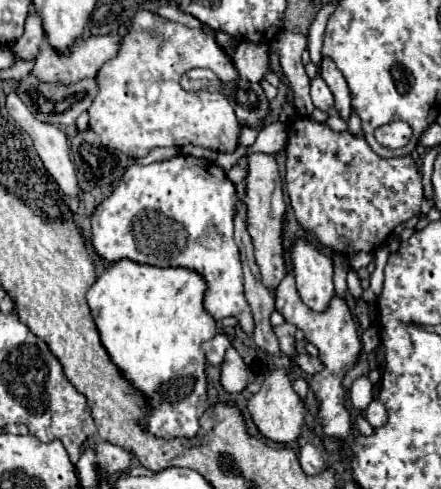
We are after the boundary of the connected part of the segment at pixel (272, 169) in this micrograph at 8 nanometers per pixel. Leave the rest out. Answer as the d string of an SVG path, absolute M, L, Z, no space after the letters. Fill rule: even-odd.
M248 154L248 176L246 176L246 228L254 244L254 258L260 268L262 284L268 290L276 290L280 280L286 276L284 252L282 252L282 222L286 204L282 198L282 180L274 156L268 154Z

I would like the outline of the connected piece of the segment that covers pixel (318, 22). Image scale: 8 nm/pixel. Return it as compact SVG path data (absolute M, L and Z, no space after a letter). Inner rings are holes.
M326 4L318 10L312 26L310 26L310 34L308 34L308 52L310 52L310 58L312 62L318 66L320 64L320 50L322 50L322 36L324 36L324 28L326 28L326 22L330 18L330 14L336 10L338 4Z

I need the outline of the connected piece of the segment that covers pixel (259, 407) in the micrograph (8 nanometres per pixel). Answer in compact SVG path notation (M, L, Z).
M274 370L262 384L260 392L252 394L252 398L246 404L246 410L250 414L250 418L254 420L258 432L272 440L272 442L280 442L280 444L288 444L294 442L300 436L300 428L304 424L304 416L306 416L306 404L304 400L294 392L292 388L292 380L288 376L286 370Z

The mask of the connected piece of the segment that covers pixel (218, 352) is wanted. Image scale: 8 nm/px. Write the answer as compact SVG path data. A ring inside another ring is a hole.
M216 334L212 340L204 342L202 348L204 348L204 354L206 354L206 358L208 358L208 364L212 364L212 366L222 364L224 354L226 354L226 350L228 350L230 346L232 346L232 340L226 338L224 334Z

